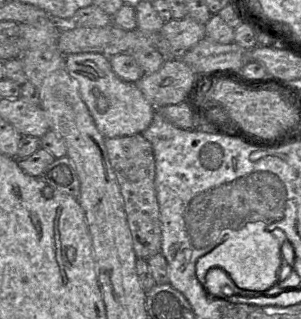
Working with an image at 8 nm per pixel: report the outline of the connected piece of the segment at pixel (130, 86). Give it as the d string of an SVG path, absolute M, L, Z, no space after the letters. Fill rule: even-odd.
M100 53L65 56L66 68L78 86L98 131L105 139L142 134L154 118L155 108L144 97L137 83L121 80L112 70L110 57Z

